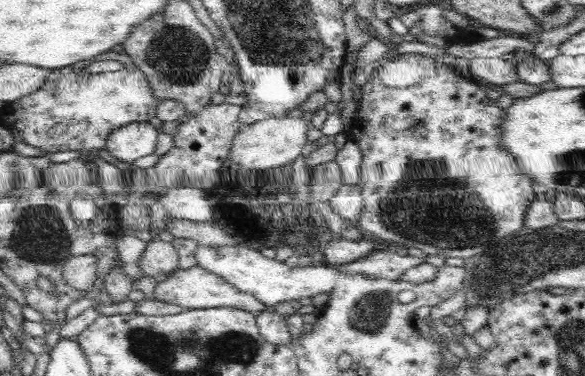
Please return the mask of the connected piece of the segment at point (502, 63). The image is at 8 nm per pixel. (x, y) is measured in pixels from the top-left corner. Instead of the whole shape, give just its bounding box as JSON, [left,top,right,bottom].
[468,57,519,86]

